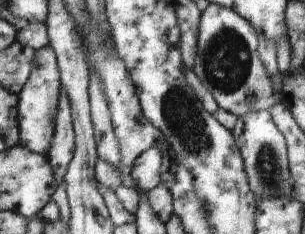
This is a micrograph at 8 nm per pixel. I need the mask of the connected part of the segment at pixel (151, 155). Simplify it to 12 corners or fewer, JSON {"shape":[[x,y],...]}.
{"shape":[[146,149],[132,167],[138,189],[149,192],[160,184],[162,153]]}

